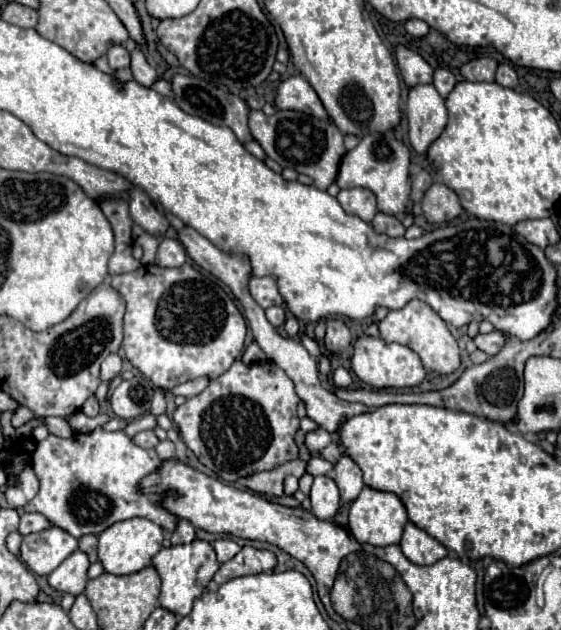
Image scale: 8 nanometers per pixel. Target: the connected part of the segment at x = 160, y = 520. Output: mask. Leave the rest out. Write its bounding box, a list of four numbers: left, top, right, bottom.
[25,428,177,538]

